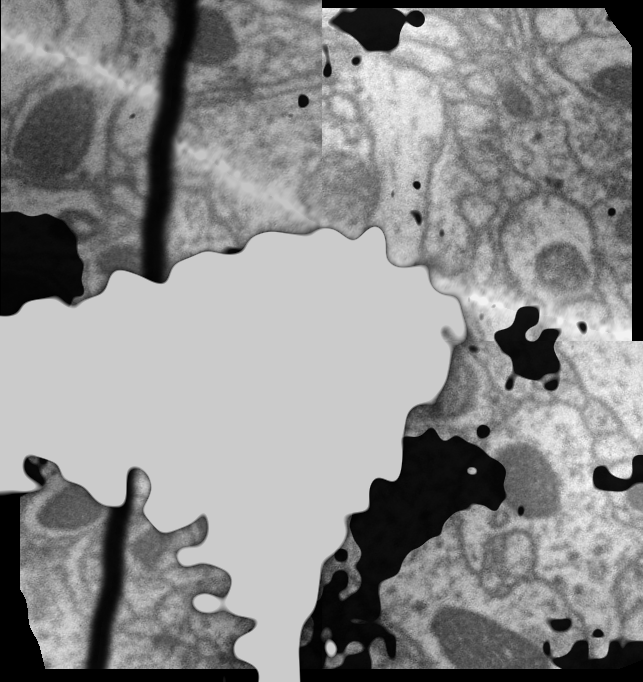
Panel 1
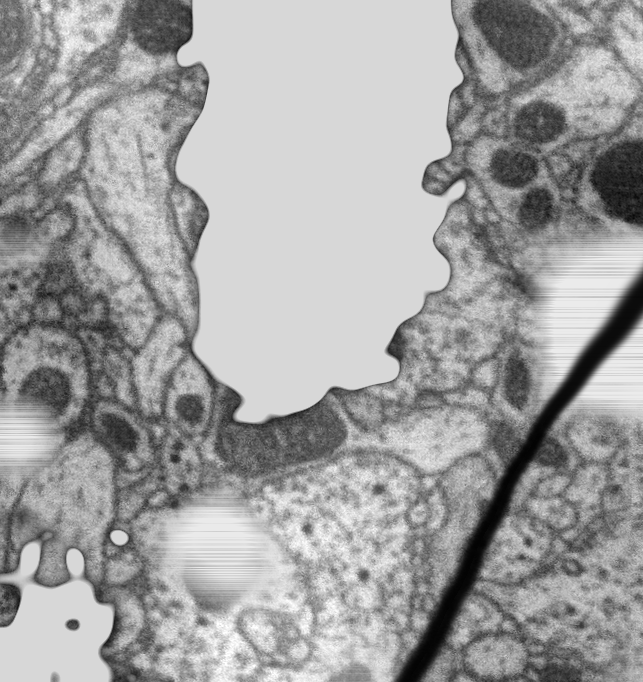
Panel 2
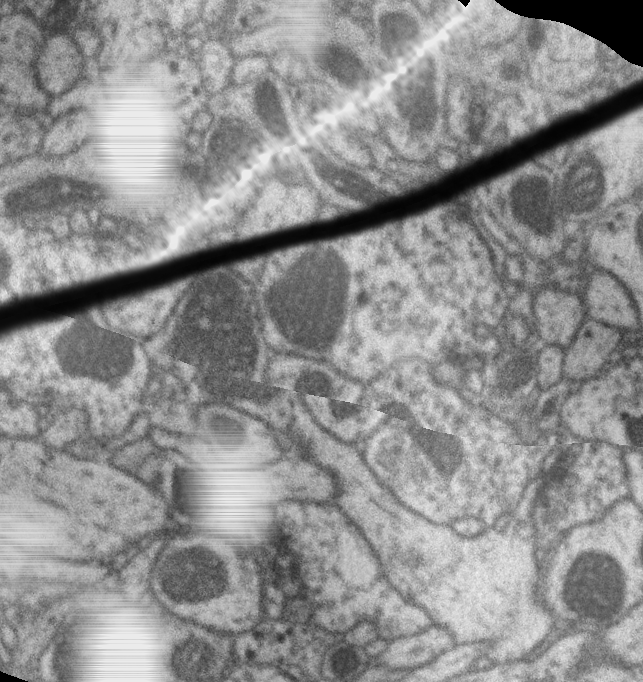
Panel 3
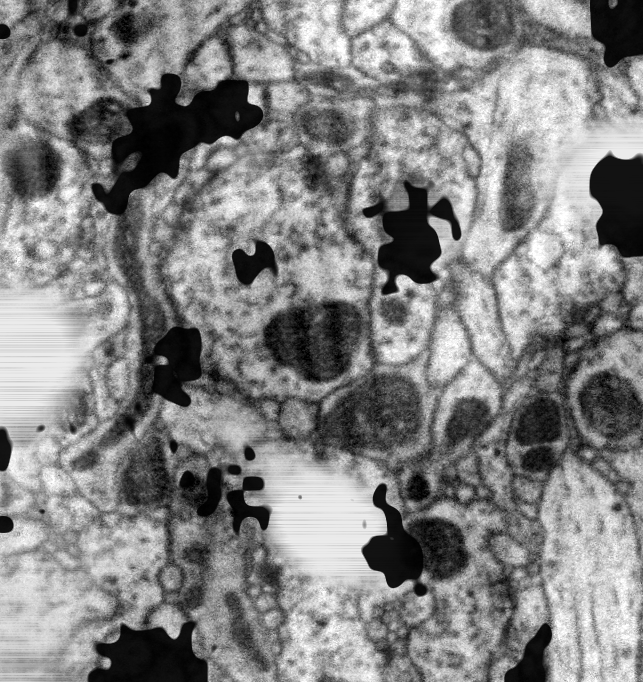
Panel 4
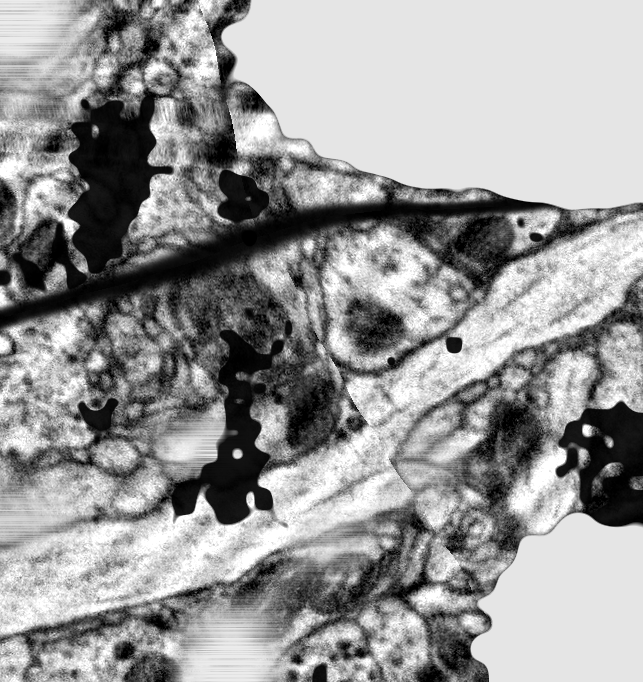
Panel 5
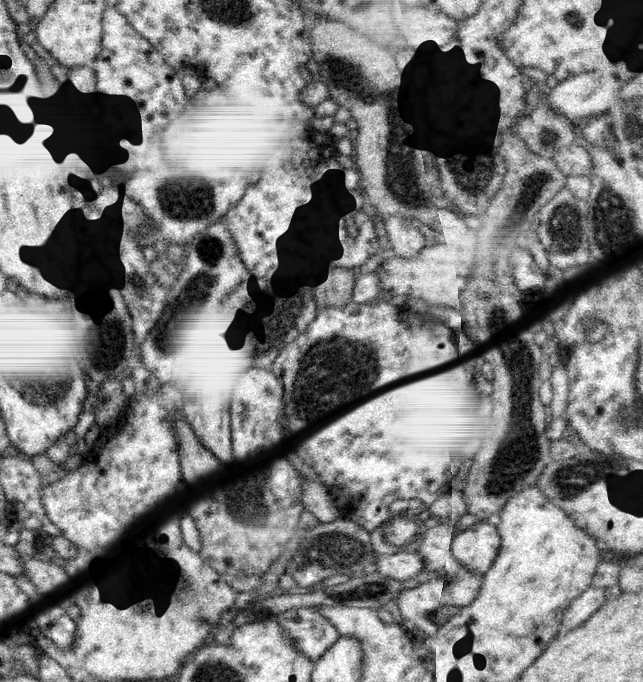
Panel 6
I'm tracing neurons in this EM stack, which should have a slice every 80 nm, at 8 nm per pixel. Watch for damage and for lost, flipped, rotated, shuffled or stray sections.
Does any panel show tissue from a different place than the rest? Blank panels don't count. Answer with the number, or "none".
5

